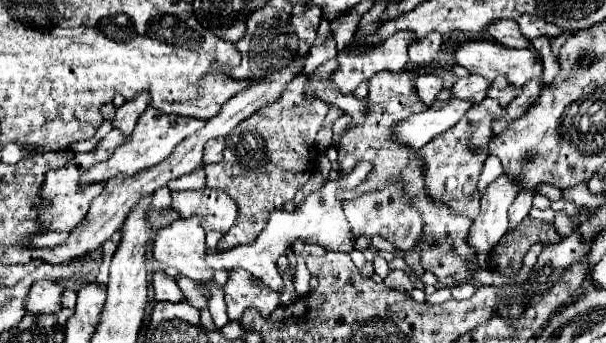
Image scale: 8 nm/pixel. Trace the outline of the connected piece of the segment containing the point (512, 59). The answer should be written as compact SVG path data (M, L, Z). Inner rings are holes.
M467 40L467 42L461 42L457 46L457 50L453 52L455 56L455 62L459 66L463 66L465 70L469 70L469 74L479 74L487 80L495 80L497 76L505 76L513 86L521 88L527 80L531 78L537 78L543 74L543 64L541 60L527 48L507 48L499 42L493 42L493 40Z

